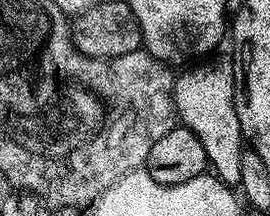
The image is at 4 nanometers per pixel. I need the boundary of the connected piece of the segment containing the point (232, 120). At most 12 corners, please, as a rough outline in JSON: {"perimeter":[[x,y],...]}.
{"perimeter":[[234,60],[179,75],[180,122],[210,168],[236,188],[247,150]]}

